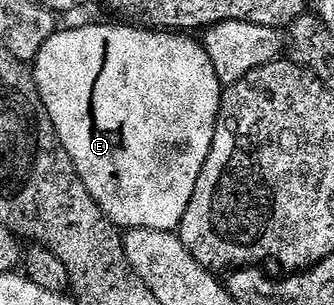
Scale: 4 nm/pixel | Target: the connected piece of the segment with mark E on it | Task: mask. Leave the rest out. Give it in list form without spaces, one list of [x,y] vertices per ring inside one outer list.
[[[84,25],[81,29],[64,29],[52,33],[46,43],[42,43],[42,51],[38,51],[34,62],[34,80],[36,90],[50,115],[60,136],[60,144],[70,155],[76,173],[82,179],[90,195],[98,203],[105,217],[121,230],[153,229],[163,233],[173,232],[186,215],[186,207],[190,207],[190,199],[194,195],[194,187],[198,187],[198,175],[202,175],[202,167],[210,155],[210,147],[214,143],[216,120],[220,114],[220,98],[222,86],[214,71],[214,63],[204,50],[203,44],[196,41],[195,36],[181,35],[176,31],[151,31],[135,29],[132,25]]]

